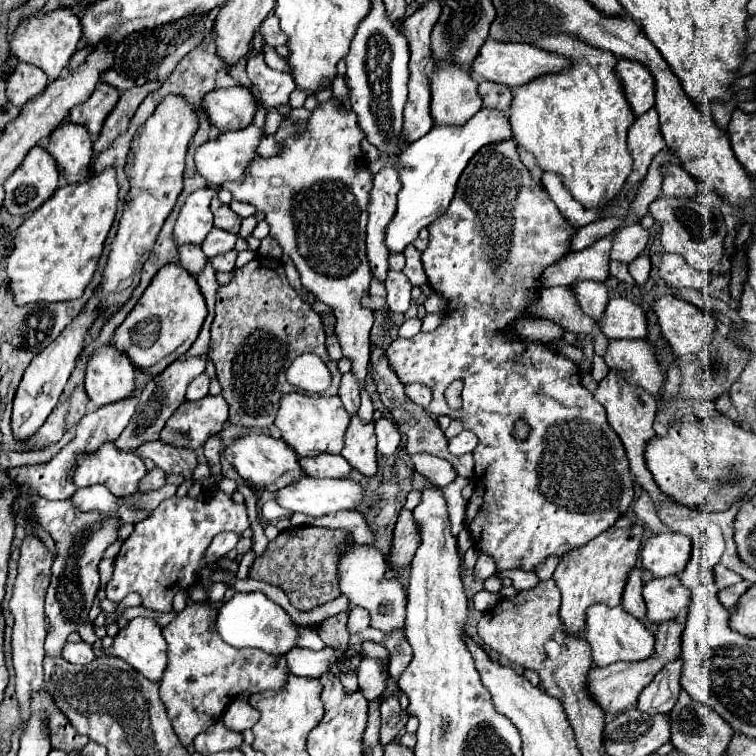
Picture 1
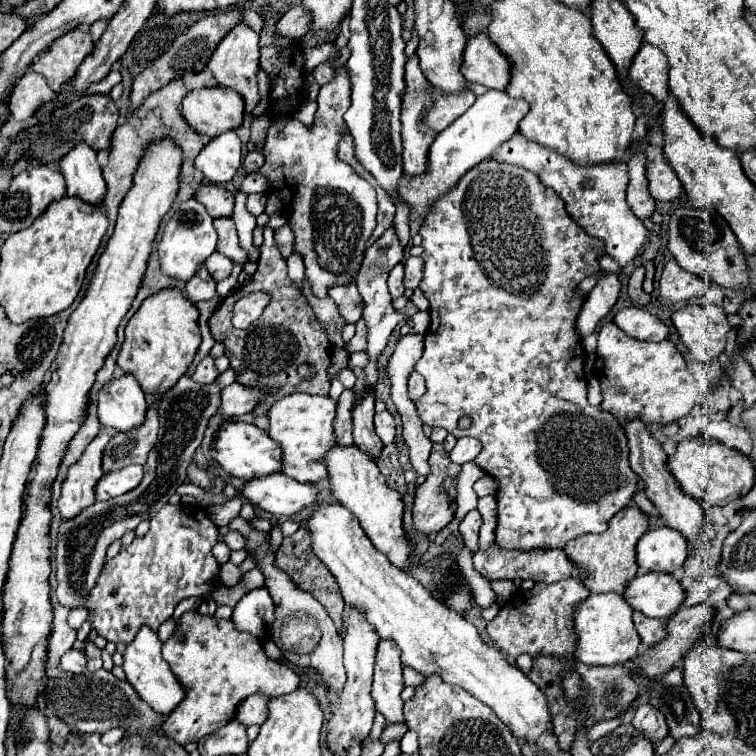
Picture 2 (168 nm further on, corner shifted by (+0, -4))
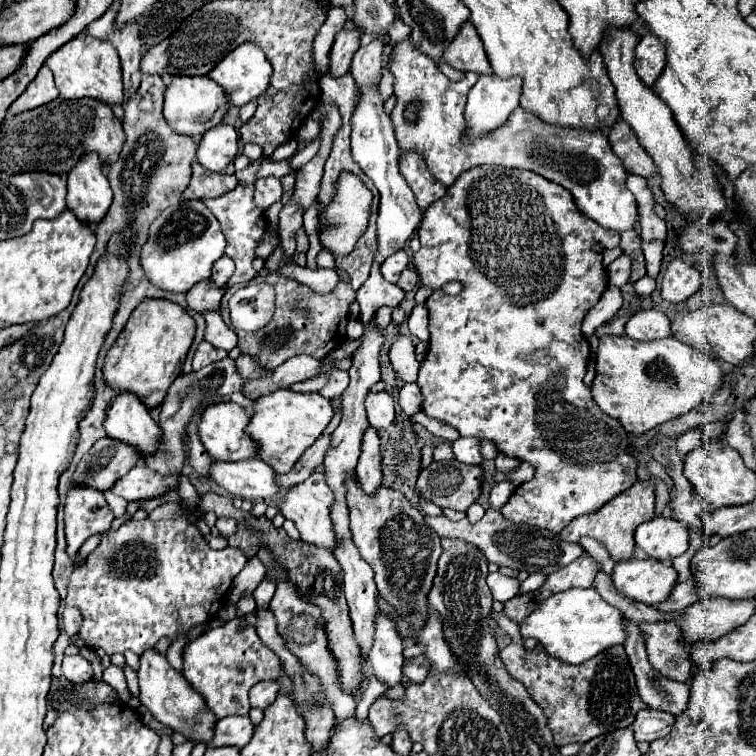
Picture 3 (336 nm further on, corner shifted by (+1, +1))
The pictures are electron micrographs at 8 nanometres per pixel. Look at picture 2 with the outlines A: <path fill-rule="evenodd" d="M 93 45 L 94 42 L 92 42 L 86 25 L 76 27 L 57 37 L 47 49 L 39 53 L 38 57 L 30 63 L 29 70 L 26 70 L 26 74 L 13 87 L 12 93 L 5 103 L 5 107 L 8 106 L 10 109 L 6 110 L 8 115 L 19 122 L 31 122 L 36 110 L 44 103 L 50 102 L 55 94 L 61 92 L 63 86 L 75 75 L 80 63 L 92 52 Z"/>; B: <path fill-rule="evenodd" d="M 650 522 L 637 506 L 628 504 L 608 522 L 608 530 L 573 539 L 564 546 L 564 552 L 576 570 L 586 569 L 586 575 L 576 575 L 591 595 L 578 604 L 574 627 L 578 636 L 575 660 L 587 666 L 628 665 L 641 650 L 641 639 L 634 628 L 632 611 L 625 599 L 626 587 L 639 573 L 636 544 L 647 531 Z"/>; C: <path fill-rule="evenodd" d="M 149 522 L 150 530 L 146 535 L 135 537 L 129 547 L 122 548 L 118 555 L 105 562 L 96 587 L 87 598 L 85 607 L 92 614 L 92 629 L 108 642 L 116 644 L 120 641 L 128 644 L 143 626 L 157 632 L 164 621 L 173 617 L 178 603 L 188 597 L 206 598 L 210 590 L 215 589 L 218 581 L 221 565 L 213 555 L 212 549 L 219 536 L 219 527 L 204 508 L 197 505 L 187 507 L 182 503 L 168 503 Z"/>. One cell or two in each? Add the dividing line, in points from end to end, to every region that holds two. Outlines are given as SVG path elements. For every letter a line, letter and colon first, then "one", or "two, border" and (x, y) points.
A: two, border (29, 70), (37, 72), (54, 94)
B: two, border (591, 594), (613, 591), (624, 597)
C: one

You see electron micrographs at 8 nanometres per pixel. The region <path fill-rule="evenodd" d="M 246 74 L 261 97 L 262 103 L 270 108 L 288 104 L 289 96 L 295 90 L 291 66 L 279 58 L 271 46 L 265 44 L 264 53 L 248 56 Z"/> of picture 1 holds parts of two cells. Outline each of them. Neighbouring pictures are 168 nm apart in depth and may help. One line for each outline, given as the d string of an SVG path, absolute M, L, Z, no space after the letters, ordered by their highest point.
M265 44L263 55L265 55L264 61L266 65L268 65L268 67L270 67L271 69L283 71L285 73L292 72L291 66L287 64L287 60L279 58L277 56L277 52L271 46Z
M265 55L248 56L246 74L261 97L262 103L270 108L288 104L289 96L295 90L291 73L271 69L266 65Z

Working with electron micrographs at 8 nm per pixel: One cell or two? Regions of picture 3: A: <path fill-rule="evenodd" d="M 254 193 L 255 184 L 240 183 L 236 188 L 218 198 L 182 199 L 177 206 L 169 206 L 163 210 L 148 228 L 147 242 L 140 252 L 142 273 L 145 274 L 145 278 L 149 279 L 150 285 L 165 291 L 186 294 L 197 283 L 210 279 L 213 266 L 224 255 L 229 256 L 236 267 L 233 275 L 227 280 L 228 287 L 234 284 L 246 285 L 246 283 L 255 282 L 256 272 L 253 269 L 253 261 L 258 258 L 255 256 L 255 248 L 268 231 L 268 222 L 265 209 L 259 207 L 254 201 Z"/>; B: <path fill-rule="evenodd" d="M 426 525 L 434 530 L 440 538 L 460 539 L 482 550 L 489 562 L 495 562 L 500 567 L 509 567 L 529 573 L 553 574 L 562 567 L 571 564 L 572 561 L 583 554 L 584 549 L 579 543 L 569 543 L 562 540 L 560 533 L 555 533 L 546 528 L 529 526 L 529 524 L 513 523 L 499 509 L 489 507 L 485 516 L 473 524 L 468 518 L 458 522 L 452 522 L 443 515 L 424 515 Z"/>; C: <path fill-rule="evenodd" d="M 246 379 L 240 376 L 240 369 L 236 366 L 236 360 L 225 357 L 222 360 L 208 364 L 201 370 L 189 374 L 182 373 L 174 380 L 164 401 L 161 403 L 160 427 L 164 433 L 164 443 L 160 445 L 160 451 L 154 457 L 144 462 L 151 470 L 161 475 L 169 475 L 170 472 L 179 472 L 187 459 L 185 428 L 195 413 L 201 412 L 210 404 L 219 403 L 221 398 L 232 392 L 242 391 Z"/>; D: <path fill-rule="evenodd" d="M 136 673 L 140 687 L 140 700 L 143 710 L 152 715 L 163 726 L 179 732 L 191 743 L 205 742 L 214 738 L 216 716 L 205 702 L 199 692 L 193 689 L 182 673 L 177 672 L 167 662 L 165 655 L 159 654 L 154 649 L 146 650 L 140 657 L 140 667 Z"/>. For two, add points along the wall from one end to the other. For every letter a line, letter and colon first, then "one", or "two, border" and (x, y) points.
A: two, border (202, 200), (202, 203), (218, 221), (220, 231), (226, 242), (225, 254)
B: one
C: one
D: one

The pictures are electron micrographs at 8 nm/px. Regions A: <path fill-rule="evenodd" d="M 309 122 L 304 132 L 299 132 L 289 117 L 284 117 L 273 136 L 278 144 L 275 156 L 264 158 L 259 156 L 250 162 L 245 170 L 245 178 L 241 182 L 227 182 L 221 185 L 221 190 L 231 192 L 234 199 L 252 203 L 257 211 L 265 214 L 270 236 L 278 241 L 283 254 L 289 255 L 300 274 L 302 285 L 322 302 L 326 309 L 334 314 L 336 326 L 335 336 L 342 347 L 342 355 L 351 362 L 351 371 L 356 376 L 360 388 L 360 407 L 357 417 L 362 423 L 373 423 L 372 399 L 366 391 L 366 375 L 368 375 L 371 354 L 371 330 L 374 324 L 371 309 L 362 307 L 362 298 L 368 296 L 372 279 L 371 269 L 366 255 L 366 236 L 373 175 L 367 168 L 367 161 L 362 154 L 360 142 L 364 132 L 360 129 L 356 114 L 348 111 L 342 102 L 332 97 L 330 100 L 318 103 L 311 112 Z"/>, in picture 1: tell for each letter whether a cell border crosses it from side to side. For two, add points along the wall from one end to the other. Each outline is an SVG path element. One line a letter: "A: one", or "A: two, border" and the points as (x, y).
A: one

